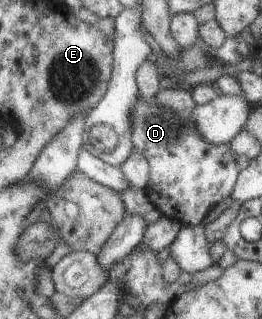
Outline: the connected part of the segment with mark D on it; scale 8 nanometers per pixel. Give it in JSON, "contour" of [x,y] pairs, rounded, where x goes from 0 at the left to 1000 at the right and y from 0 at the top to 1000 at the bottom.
{"contour":[[[618,263],[592,295],[592,313],[542,313],[527,304],[496,361],[496,448],[504,476],[531,480],[565,514],[565,574],[550,589],[561,627],[611,665],[615,677],[676,693],[687,705],[767,702],[798,655],[866,621],[901,574],[908,520],[897,480],[874,451],[794,448],[744,408],[733,351],[748,326],[729,292],[683,273]]]}

